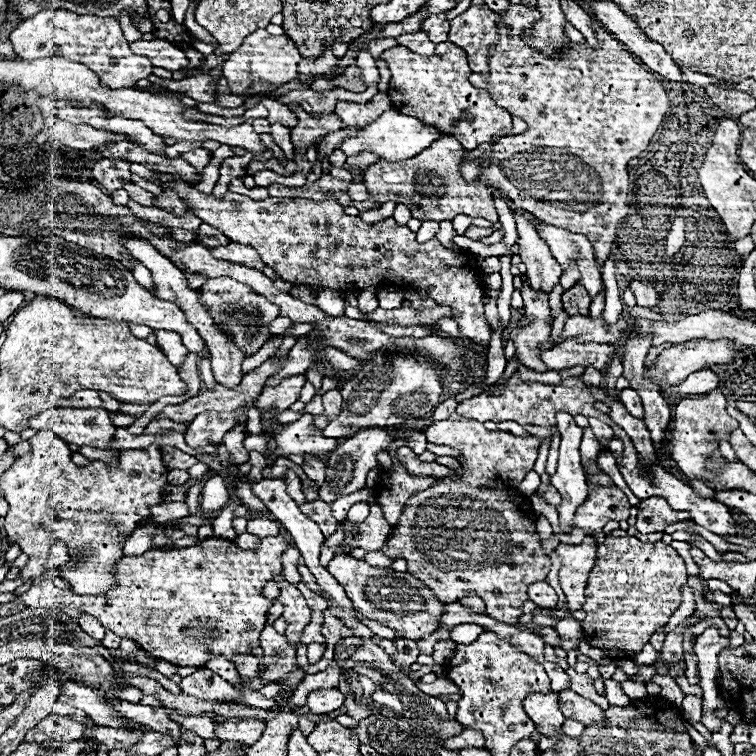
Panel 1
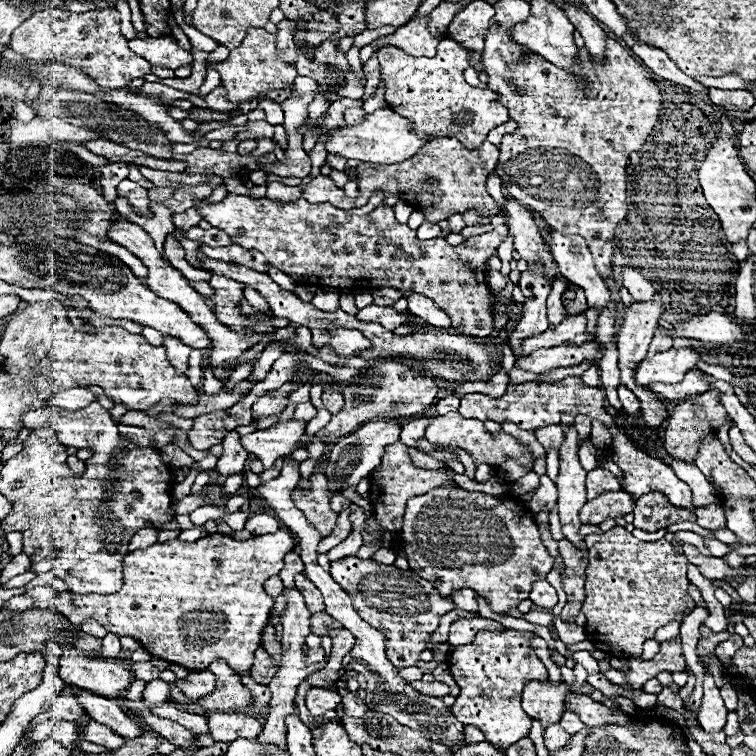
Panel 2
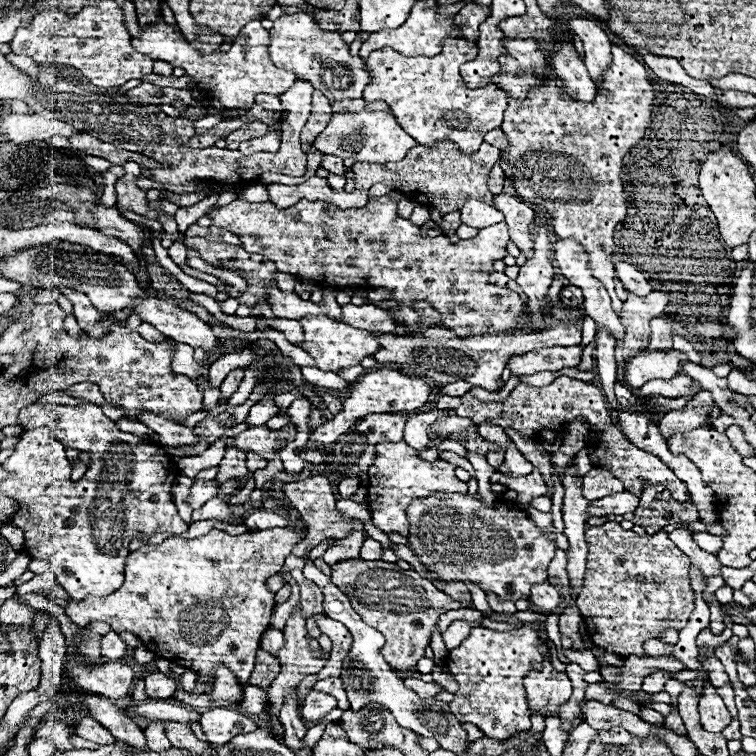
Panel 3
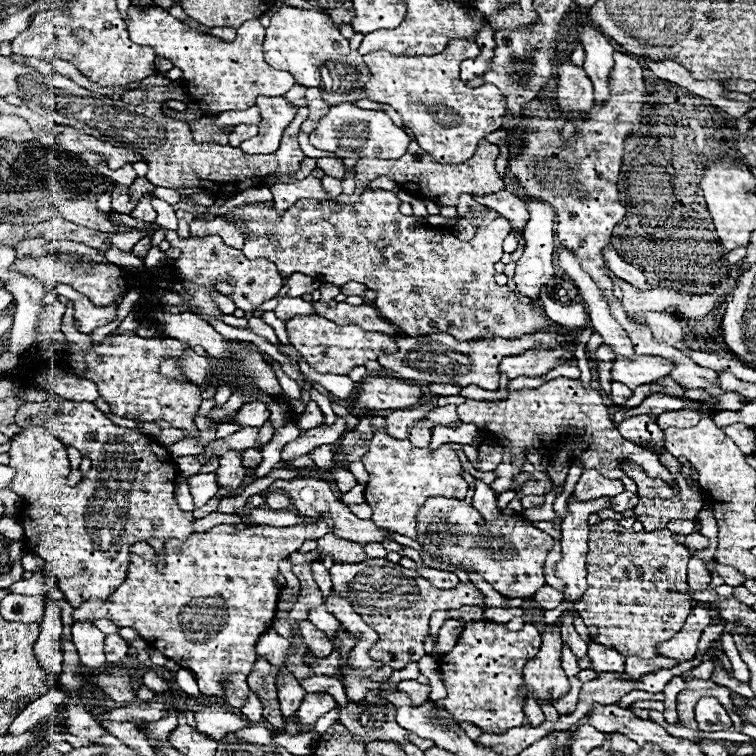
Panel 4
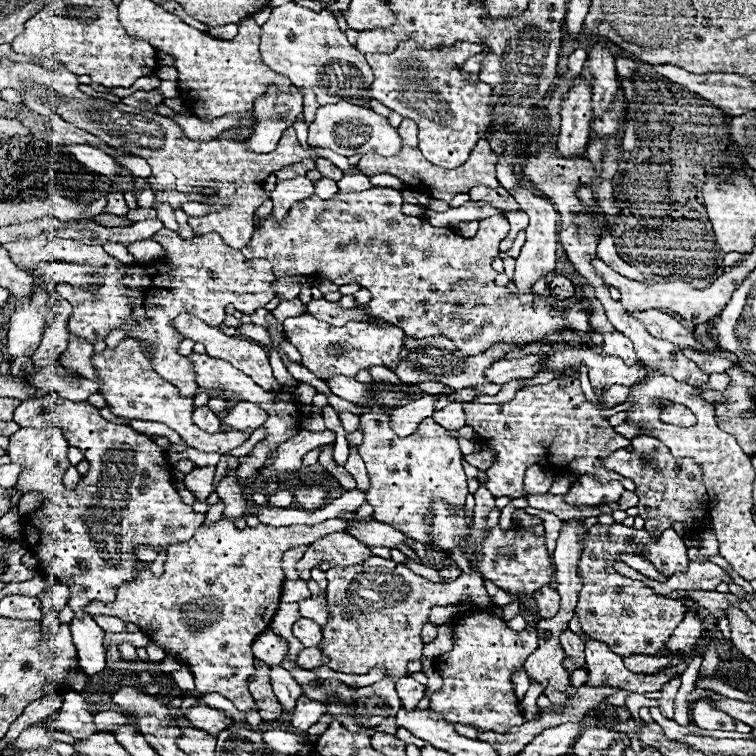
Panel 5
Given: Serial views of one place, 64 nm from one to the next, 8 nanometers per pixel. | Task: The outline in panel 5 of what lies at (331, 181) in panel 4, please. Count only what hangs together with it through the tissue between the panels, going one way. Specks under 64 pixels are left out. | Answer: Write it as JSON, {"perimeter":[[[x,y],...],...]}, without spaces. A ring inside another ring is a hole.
{"perimeter":[[[320,178],[320,180],[316,182],[316,196],[320,196],[322,200],[330,200],[330,198],[334,198],[336,194],[338,194],[338,186],[336,186],[334,180],[330,180],[330,178]]]}

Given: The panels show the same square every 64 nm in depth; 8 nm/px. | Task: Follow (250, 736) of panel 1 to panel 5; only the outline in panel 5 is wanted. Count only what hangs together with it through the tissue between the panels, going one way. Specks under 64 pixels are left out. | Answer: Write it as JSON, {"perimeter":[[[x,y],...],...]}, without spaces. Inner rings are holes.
{"perimeter":[[[198,704],[198,706],[188,708],[184,718],[188,720],[188,724],[192,728],[198,728],[198,730],[204,730],[210,734],[220,734],[222,730],[228,730],[234,726],[234,720],[228,718],[222,710],[210,708],[206,704]]]}

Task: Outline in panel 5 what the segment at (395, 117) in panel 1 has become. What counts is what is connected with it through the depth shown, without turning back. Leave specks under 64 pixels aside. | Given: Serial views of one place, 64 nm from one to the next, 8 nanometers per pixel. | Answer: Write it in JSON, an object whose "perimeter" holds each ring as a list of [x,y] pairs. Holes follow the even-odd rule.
{"perimeter":[[[348,102],[326,104],[318,108],[316,120],[310,124],[308,144],[314,148],[330,148],[342,156],[364,156],[370,152],[378,152],[380,156],[396,156],[402,150],[402,138],[396,128],[390,126],[386,116],[376,114],[370,108],[354,106]]]}

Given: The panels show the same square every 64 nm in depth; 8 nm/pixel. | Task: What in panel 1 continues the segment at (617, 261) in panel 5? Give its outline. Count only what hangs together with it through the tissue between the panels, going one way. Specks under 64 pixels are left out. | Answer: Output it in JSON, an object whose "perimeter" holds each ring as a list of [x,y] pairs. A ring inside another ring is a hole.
{"perimeter":[[[632,280],[632,286],[630,286],[636,294],[636,300],[638,300],[638,306],[642,308],[650,308],[652,312],[658,312],[658,292],[652,288],[652,286],[646,286],[638,280]]]}

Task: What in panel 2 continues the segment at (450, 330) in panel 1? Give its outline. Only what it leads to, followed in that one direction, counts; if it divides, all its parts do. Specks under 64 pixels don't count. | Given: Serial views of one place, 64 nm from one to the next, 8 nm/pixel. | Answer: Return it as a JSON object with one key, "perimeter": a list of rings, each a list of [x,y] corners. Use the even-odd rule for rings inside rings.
{"perimeter":[[[412,294],[408,298],[408,312],[412,316],[418,316],[422,318],[424,322],[436,326],[436,328],[444,328],[444,330],[450,330],[452,324],[450,324],[450,318],[436,308],[436,304],[430,300],[430,298],[424,298],[420,294]]]}

